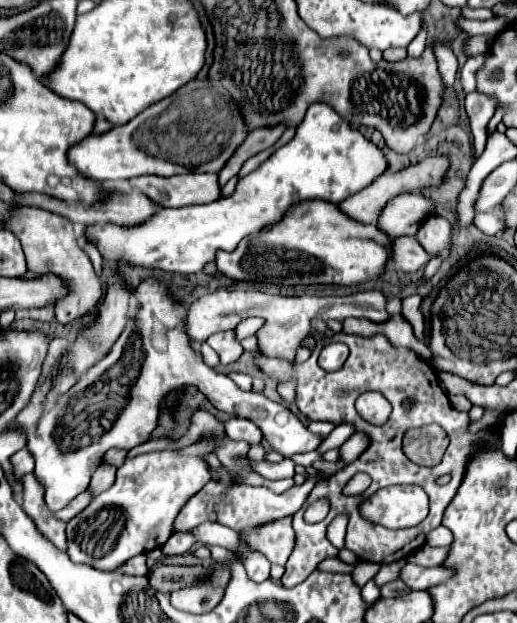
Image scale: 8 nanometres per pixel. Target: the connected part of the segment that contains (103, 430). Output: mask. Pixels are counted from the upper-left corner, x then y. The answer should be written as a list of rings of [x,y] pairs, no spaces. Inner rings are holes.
[[[154,276],[144,278],[136,288],[134,300],[138,304],[138,312],[110,352],[96,362],[56,406],[42,414],[34,432],[28,432],[26,446],[36,460],[36,476],[24,476],[22,482],[26,487],[21,506],[28,516],[32,516],[38,530],[60,550],[66,550],[66,522],[56,520],[52,512],[58,512],[76,498],[76,494],[88,488],[90,476],[102,464],[102,454],[108,448],[116,446],[130,450],[146,442],[150,432],[156,428],[162,396],[178,386],[192,384],[200,388],[200,392],[218,410],[252,420],[264,432],[264,440],[284,458],[314,452],[324,442],[324,436],[310,432],[308,426],[286,406],[268,400],[260,392],[240,390],[228,376],[218,374],[214,368],[204,364],[202,356],[192,348],[188,334],[184,332],[184,316],[188,314],[186,306],[170,294],[166,282]],[[36,478],[44,484],[46,496]]]

